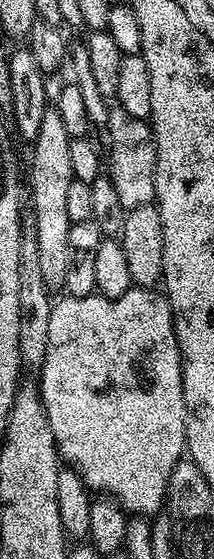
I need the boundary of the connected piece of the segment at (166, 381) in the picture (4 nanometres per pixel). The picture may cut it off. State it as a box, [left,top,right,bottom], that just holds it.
[38,286,188,516]

